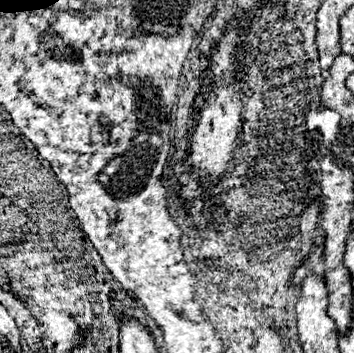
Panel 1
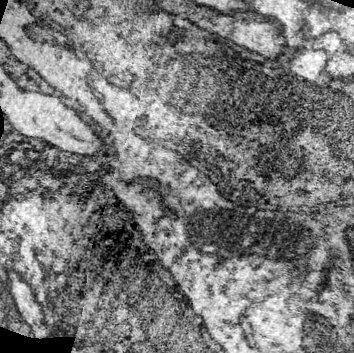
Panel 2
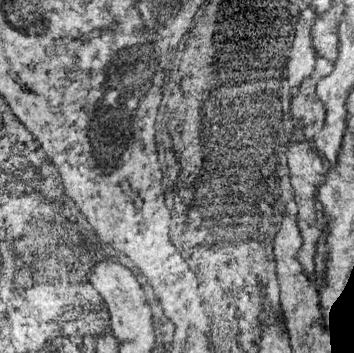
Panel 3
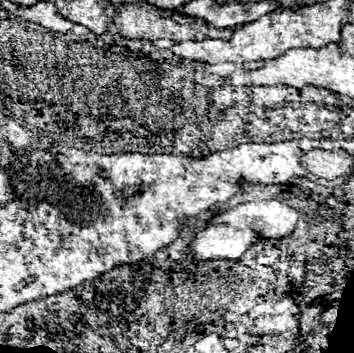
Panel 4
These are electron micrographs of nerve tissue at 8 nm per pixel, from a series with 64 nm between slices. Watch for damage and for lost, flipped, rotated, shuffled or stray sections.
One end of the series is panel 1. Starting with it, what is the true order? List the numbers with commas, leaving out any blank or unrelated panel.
1, 2, 3, 4

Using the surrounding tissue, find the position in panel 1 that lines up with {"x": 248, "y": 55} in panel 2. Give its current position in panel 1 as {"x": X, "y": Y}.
{"x": 313, "y": 180}

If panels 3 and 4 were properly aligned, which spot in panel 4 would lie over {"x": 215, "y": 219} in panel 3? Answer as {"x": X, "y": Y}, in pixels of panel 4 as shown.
{"x": 191, "y": 114}

